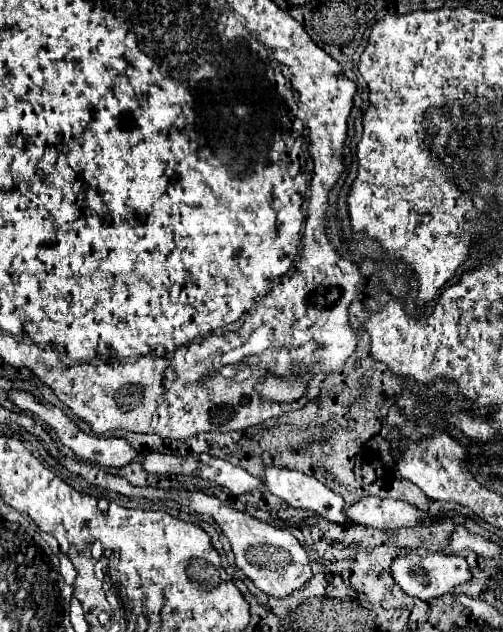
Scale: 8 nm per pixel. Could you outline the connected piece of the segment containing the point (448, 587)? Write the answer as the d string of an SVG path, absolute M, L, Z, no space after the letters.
M418 548L418 550L406 550L406 554L402 554L400 558L396 558L392 562L392 578L396 580L396 584L400 584L400 588L406 594L428 602L428 600L440 598L444 594L452 594L458 584L464 584L472 578L472 572L470 572L466 560L460 556L432 554L428 550Z

